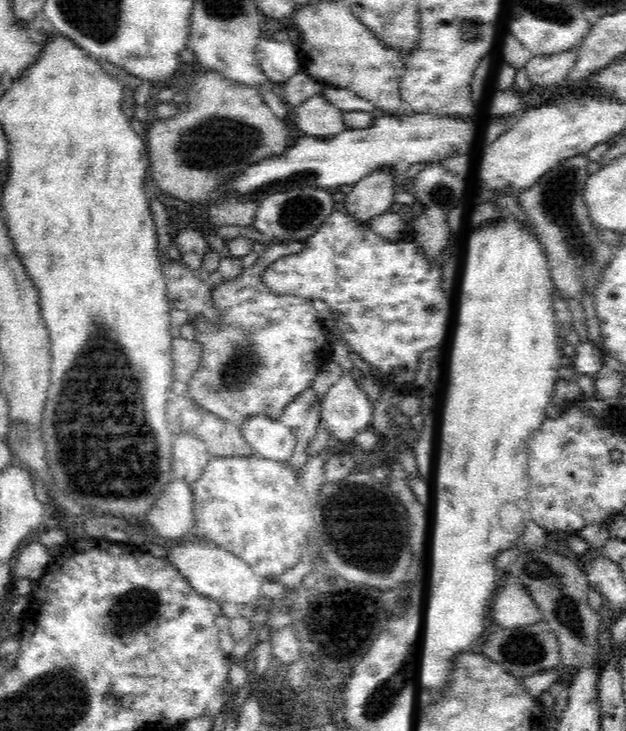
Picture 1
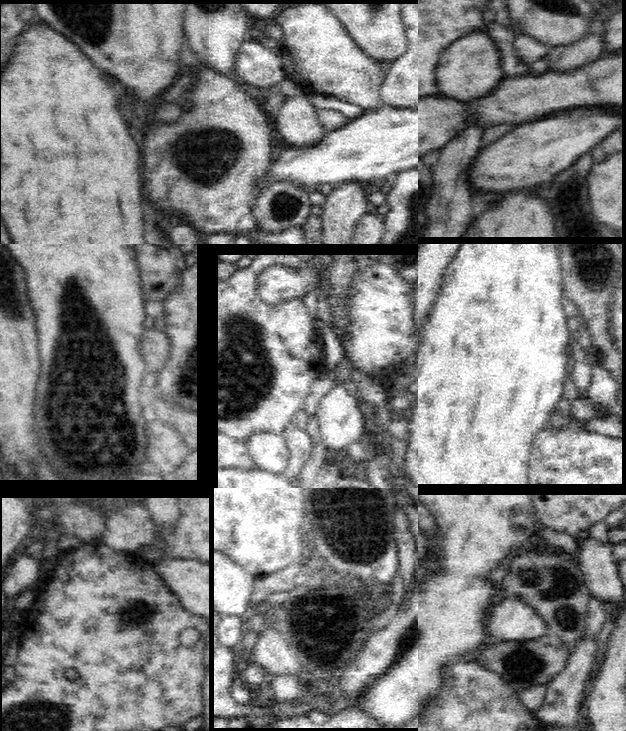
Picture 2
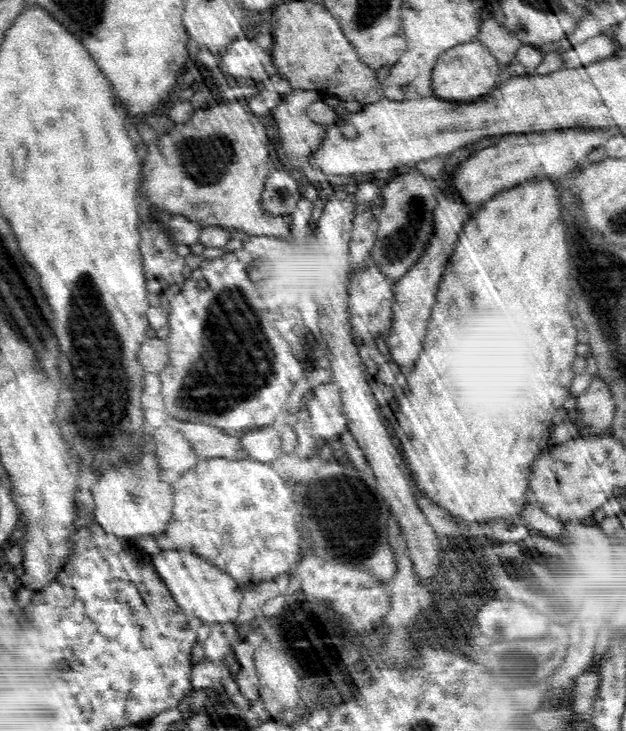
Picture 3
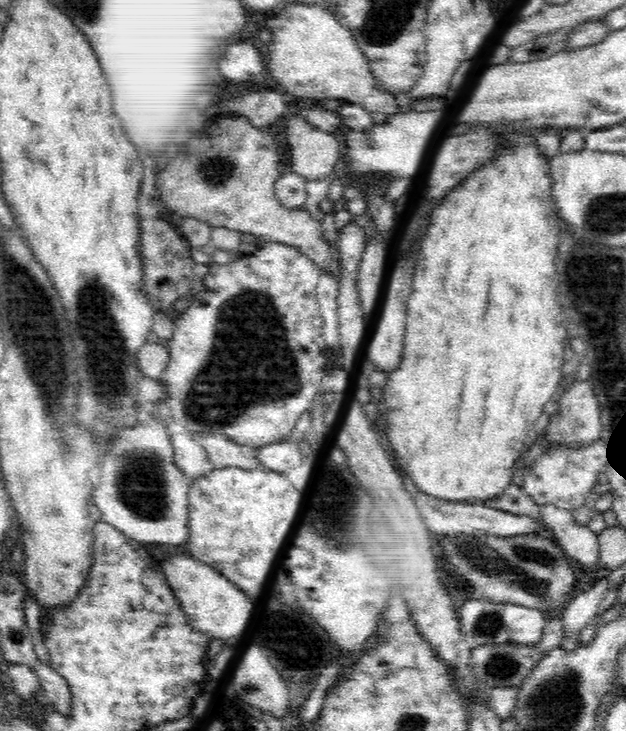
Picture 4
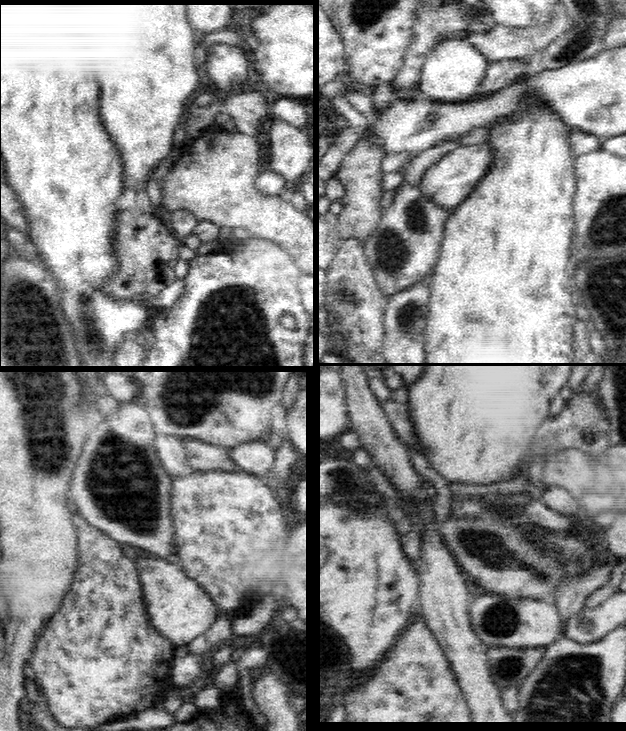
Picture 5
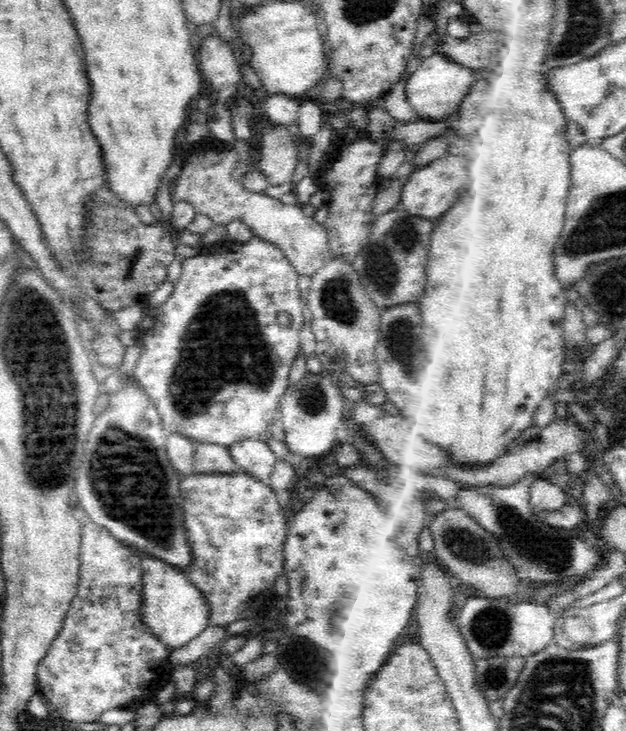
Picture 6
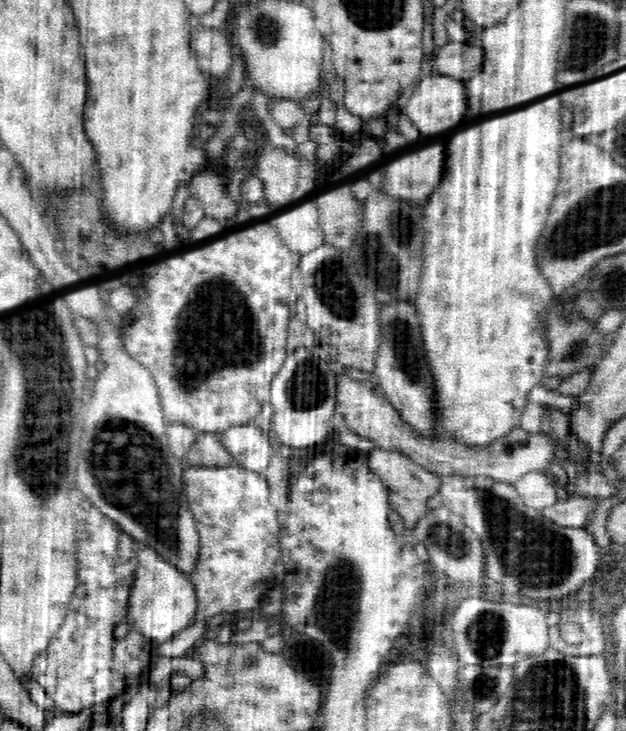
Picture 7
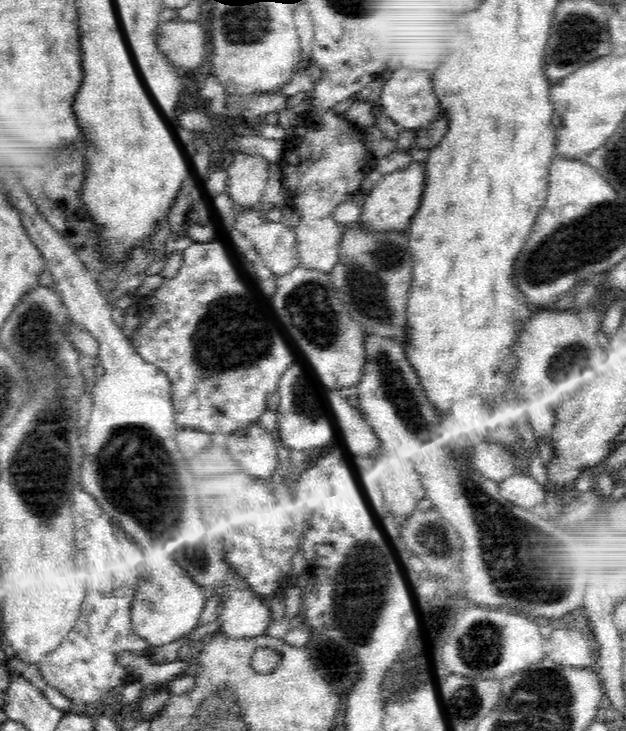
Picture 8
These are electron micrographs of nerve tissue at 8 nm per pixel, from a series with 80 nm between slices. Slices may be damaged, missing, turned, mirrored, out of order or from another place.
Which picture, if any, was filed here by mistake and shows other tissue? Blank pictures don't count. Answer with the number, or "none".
none

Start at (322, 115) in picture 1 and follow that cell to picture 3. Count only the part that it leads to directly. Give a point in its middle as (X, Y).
(300, 136)

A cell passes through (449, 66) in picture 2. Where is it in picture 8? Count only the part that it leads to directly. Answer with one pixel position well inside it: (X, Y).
(408, 96)

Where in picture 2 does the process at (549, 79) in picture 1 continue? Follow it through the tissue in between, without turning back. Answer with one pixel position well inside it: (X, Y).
(568, 58)

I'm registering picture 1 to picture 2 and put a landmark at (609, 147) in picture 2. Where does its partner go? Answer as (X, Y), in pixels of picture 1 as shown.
(597, 152)

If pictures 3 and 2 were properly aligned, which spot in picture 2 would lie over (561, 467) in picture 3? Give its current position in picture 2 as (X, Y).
(556, 463)

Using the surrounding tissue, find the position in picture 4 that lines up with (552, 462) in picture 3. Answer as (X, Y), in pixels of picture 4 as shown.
(544, 458)

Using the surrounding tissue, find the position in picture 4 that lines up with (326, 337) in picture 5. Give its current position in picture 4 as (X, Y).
(340, 349)

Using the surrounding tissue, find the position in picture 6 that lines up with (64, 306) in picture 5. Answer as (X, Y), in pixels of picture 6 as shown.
(62, 307)

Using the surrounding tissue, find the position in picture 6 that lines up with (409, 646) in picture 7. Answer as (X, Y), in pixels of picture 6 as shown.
(411, 644)

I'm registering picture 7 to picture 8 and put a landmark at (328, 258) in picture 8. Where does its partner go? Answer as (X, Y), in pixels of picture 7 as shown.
(345, 237)

